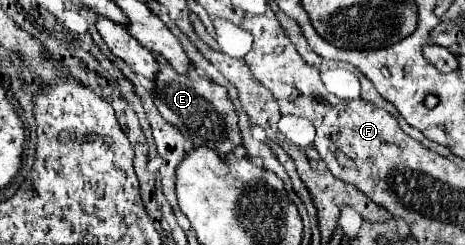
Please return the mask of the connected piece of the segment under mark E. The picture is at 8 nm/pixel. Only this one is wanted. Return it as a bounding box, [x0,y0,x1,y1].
[155,57,243,157]

